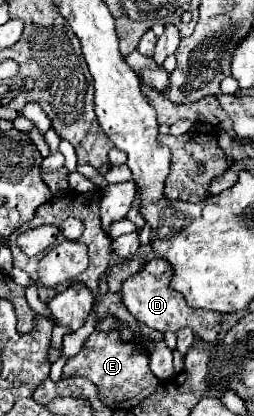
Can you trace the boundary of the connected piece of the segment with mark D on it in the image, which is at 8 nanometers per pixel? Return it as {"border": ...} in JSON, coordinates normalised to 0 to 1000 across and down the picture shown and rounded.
{"border":[[[602,623],[602,627],[587,627],[563,642],[563,651],[547,651],[539,661],[508,666],[484,680],[476,714],[484,714],[492,738],[547,767],[547,776],[563,776],[587,791],[650,800],[650,796],[705,796],[720,786],[752,786],[768,796],[768,805],[791,810],[799,820],[831,820],[831,825],[854,820],[854,805],[870,796],[878,757],[846,752],[846,748],[807,748],[807,743],[760,743],[760,738],[744,738],[728,728],[728,714],[705,700],[689,700],[689,695],[665,690],[673,666],[681,666],[673,637],[650,623]]]}

